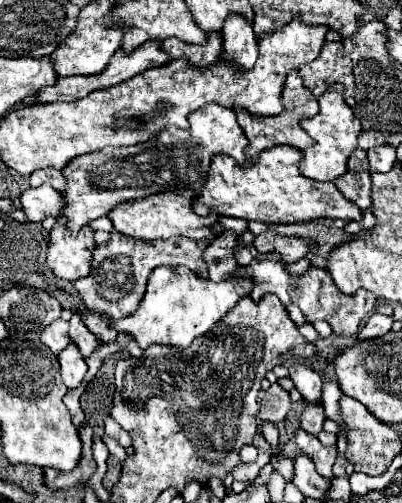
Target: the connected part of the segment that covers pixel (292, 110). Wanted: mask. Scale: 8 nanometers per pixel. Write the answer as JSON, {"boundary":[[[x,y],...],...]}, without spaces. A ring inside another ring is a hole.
{"boundary":[[[298,70],[290,72],[290,76],[286,76],[286,84],[282,90],[282,102],[284,102],[284,110],[278,116],[266,116],[266,120],[256,120],[248,112],[242,112],[242,108],[234,108],[234,112],[238,116],[238,124],[242,126],[244,134],[248,136],[248,142],[250,142],[246,148],[248,158],[256,158],[262,150],[268,150],[268,148],[274,148],[280,144],[288,144],[298,150],[306,150],[308,146],[314,144],[314,140],[310,140],[310,136],[306,136],[306,132],[300,128],[300,120],[318,114],[318,100],[304,86],[302,78],[298,76]]]}

